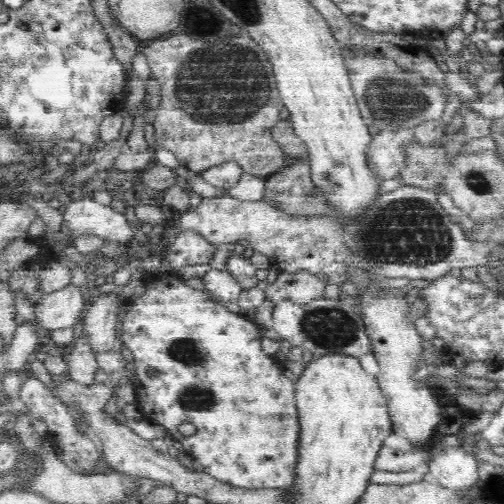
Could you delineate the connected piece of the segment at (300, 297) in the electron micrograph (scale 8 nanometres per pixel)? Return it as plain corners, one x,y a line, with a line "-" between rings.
299,270
293,273
282,271
277,279
264,290
266,299
277,305
282,301
306,304
324,297
326,277
314,275
310,271

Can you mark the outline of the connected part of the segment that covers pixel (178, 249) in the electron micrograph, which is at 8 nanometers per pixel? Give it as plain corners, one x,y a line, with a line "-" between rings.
185,230
178,233
174,244
163,255
173,270
179,272
192,264
209,264
216,246
209,243
198,231

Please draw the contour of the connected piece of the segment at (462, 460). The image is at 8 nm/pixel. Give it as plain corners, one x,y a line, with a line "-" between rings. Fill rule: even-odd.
446,448
434,456
424,470
431,481
454,492
470,488
478,480
478,461
468,448

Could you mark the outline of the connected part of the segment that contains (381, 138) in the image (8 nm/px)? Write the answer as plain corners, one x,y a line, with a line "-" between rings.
407,128
397,131
384,129
372,137
365,151
366,163
378,181
398,179
405,164
402,146
414,140
415,134

